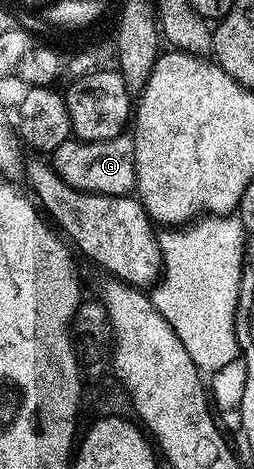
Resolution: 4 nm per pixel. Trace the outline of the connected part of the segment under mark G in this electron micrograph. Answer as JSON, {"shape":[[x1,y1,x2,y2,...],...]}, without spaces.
{"shape":[[126,133,100,142,80,142,72,136,49,155,52,168,84,194,126,194,135,190,135,140]]}

